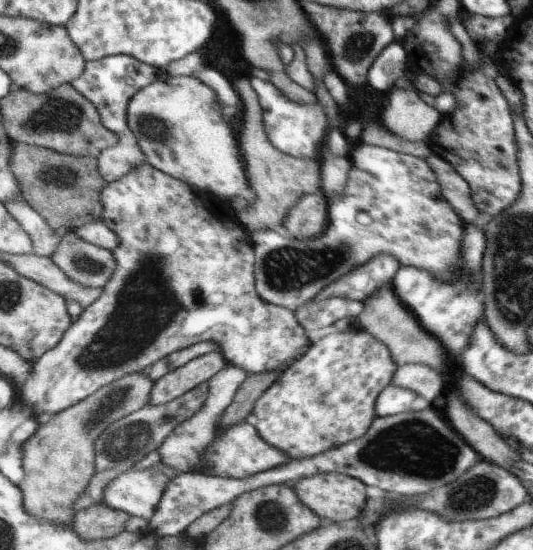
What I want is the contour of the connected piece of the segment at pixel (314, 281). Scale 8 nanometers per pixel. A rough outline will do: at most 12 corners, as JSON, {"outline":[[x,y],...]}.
{"outline":[[352,153],[313,239],[250,235],[257,293],[296,311],[380,253],[454,273],[462,219],[426,161]]}

